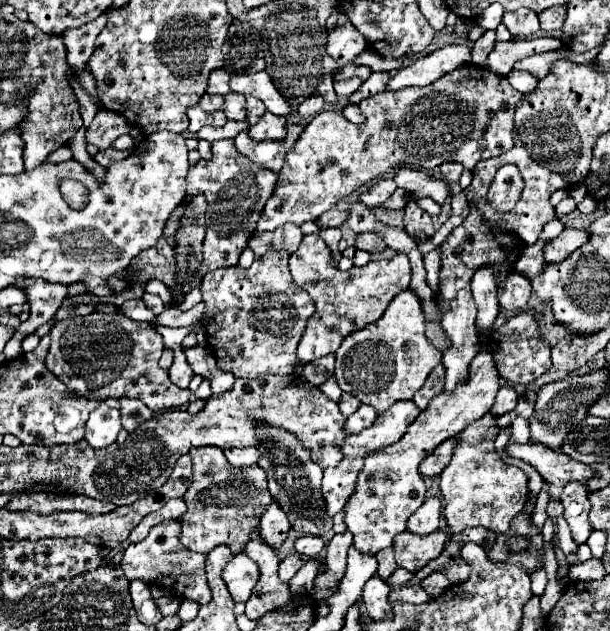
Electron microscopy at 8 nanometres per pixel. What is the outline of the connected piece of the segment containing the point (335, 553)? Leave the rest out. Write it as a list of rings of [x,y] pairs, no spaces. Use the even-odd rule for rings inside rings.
[[[346,529],[342,535],[334,535],[326,551],[326,571],[316,577],[316,589],[336,587],[346,571],[346,555],[352,545],[352,533]]]

